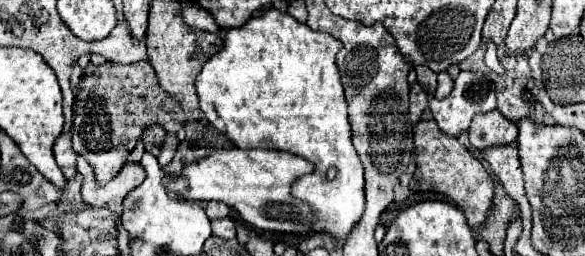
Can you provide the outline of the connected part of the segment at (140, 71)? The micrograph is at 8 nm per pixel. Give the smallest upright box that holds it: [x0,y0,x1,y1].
[72,61,184,185]

